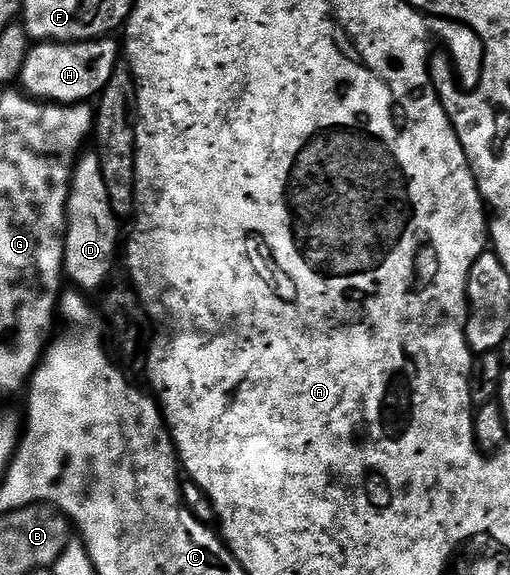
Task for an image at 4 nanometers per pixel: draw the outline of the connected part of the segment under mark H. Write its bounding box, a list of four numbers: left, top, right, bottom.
[19,36,121,104]

